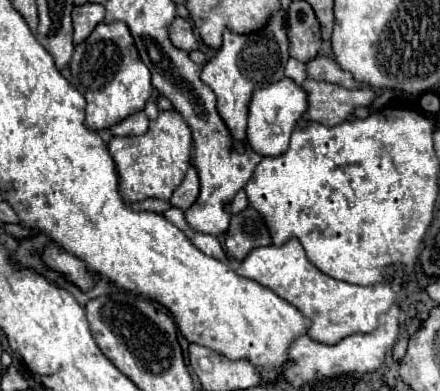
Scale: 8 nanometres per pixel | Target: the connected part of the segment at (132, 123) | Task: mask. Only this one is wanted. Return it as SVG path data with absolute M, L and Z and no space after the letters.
M138 111L130 117L126 117L122 123L110 127L112 135L144 135L148 131L148 117L146 117L146 111Z

